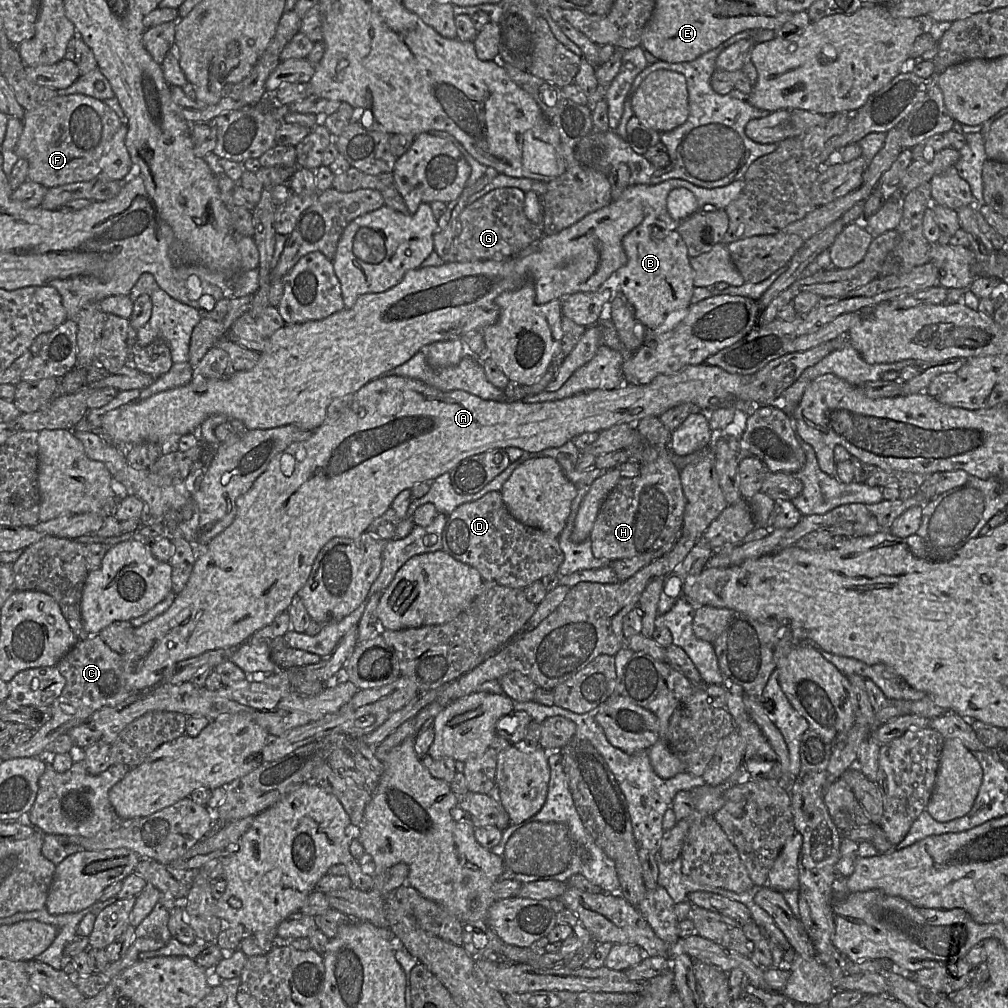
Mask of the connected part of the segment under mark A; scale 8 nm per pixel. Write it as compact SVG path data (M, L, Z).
M704 362L698 365L689 365L676 373L658 375L646 385L624 384L612 390L591 390L561 400L533 404L524 403L523 401L497 402L484 400L463 390L441 391L420 380L403 376L388 375L373 379L353 394L351 402L348 403L348 407L345 407L343 411L338 411L330 418L327 418L326 414L325 422L316 428L308 439L294 442L276 455L269 462L266 470L253 482L250 489L244 495L238 497L236 500L237 511L232 523L197 552L197 557L188 582L185 588L176 595L171 606L164 613L134 629L138 648L121 656L122 672L126 688L130 692L133 692L133 694L153 688L164 683L169 677L169 674L172 674L172 669L179 662L197 657L208 651L221 648L235 648L249 640L255 632L270 624L280 613L287 611L295 595L307 582L318 553L330 540L333 538L356 539L360 537L376 518L391 508L394 499L401 491L405 489L411 490L413 486L421 482L432 482L440 475L449 473L454 466L470 456L493 449L505 449L508 447L518 448L524 452L540 452L545 449L560 447L586 432L599 433L616 424L635 424L645 417L660 417L660 415L668 409L682 403L692 403L700 412L705 413L709 413L713 409L727 404L735 404L750 412L756 405L747 401L740 401L738 399L738 392L747 385L751 379L752 375L742 376L731 374L720 367L710 366Z

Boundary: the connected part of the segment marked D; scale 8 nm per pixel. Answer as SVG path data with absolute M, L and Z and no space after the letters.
M491 491L478 500L461 504L448 516L442 533L442 550L477 569L484 581L514 589L524 589L548 575L556 574L564 560L558 538L517 521L507 510L498 491Z

